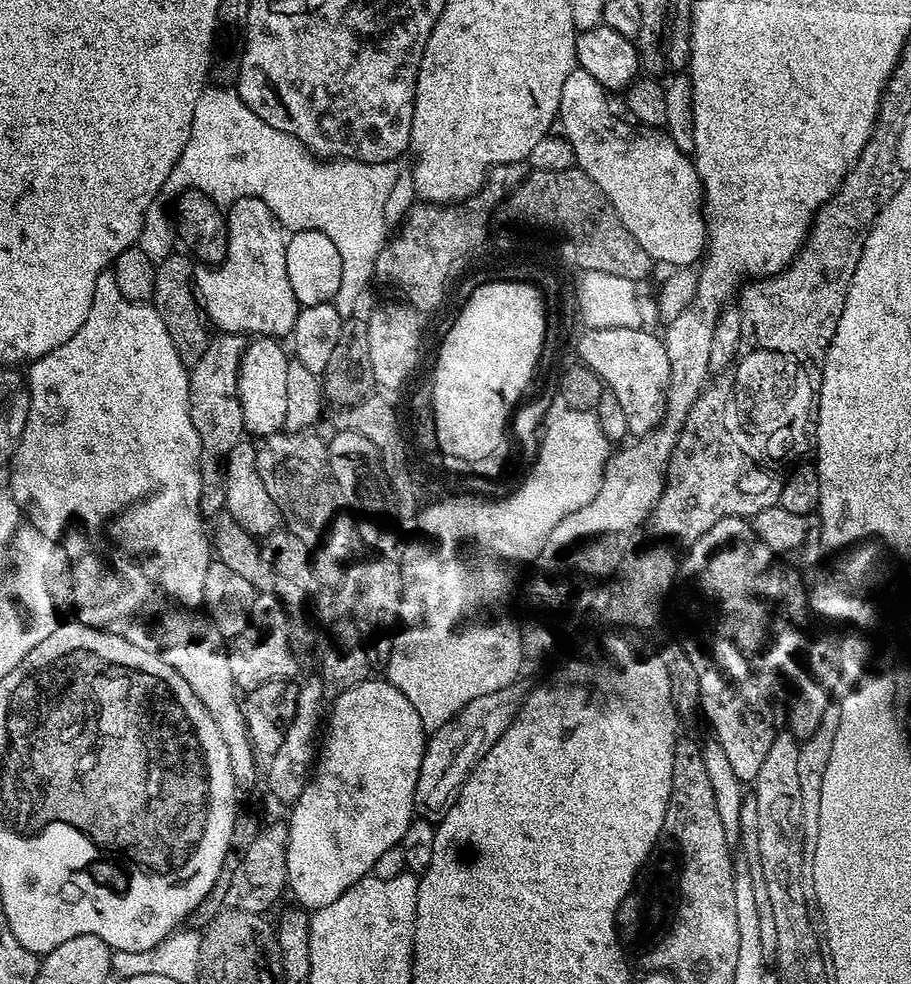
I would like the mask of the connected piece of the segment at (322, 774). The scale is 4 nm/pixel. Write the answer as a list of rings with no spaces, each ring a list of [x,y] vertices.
[[[369,678],[360,683],[354,690],[347,691],[339,696],[331,705],[332,717],[327,717],[328,737],[324,740],[324,749],[319,749],[318,759],[314,764],[308,785],[302,790],[302,794],[291,805],[289,816],[286,816],[288,826],[288,849],[285,850],[286,870],[288,871],[287,887],[297,905],[305,910],[315,910],[330,906],[350,886],[354,886],[366,875],[371,873],[374,862],[386,854],[386,850],[397,847],[403,841],[406,830],[411,826],[414,819],[414,790],[418,786],[418,774],[422,770],[422,758],[424,757],[424,746],[426,743],[426,729],[422,726],[422,718],[418,718],[418,710],[410,706],[410,698],[406,698],[393,684],[380,678]]]

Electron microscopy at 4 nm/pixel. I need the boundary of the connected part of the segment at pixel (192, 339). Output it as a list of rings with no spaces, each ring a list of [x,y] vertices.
[[[170,254],[156,264],[154,291],[150,303],[162,318],[170,334],[170,342],[174,342],[174,350],[178,350],[178,358],[185,366],[191,366],[198,362],[198,358],[202,358],[202,354],[206,354],[210,343],[210,324],[194,287],[193,261],[187,255],[176,255]]]

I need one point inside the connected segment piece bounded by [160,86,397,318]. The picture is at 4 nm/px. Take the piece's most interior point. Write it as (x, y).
(231, 154)

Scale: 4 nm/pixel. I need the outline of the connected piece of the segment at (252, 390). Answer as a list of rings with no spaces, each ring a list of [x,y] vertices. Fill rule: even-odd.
[[[256,338],[245,347],[240,359],[240,369],[238,370],[238,394],[240,395],[240,405],[244,415],[245,433],[256,435],[256,438],[272,436],[275,432],[281,431],[286,418],[286,370],[288,369],[289,353],[286,351],[279,339],[276,338]]]

